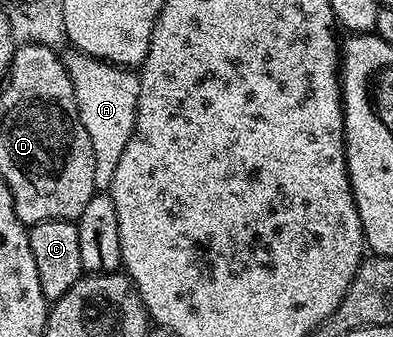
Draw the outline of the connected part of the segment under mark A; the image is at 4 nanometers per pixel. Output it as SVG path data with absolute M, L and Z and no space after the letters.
M78 52L66 55L65 61L73 84L75 103L81 116L81 124L85 124L85 132L89 132L91 143L95 149L96 187L110 187L113 172L117 172L117 160L121 160L121 152L125 152L125 144L129 144L129 136L135 127L137 100L139 99L139 75L134 69L125 66L112 66L109 62L103 62L99 58L88 58L86 54Z

